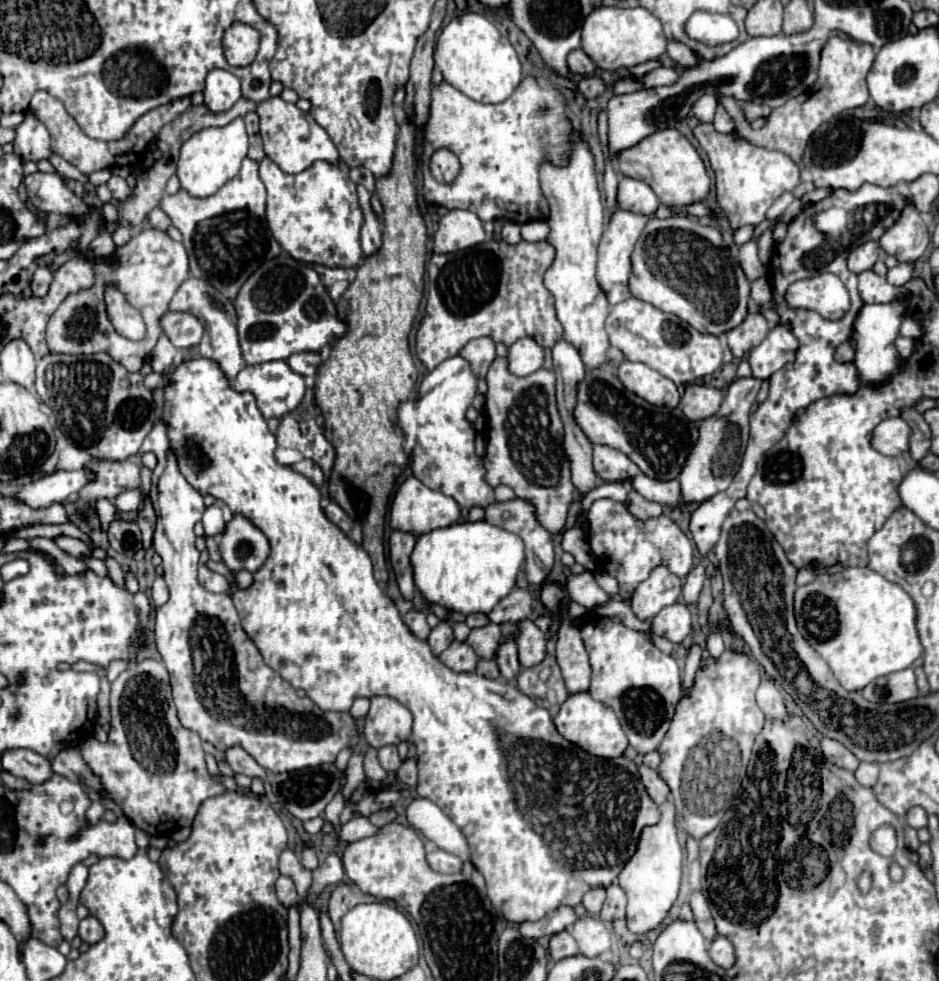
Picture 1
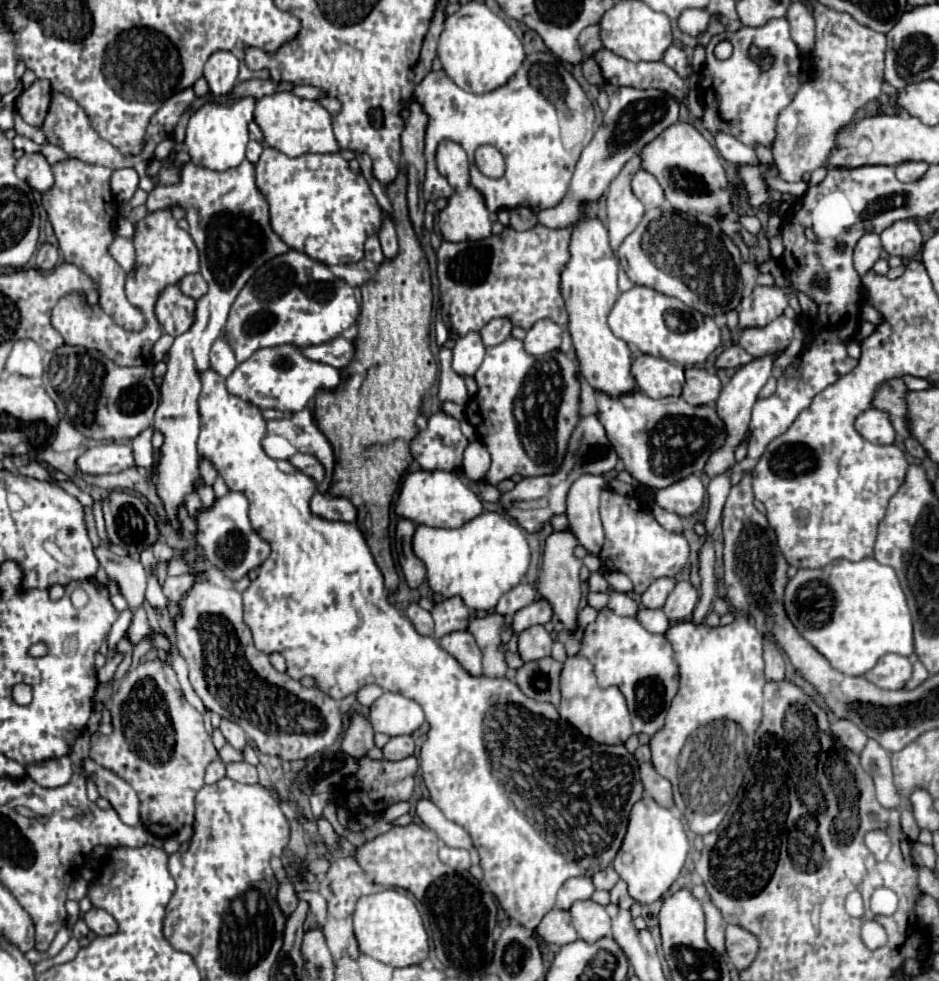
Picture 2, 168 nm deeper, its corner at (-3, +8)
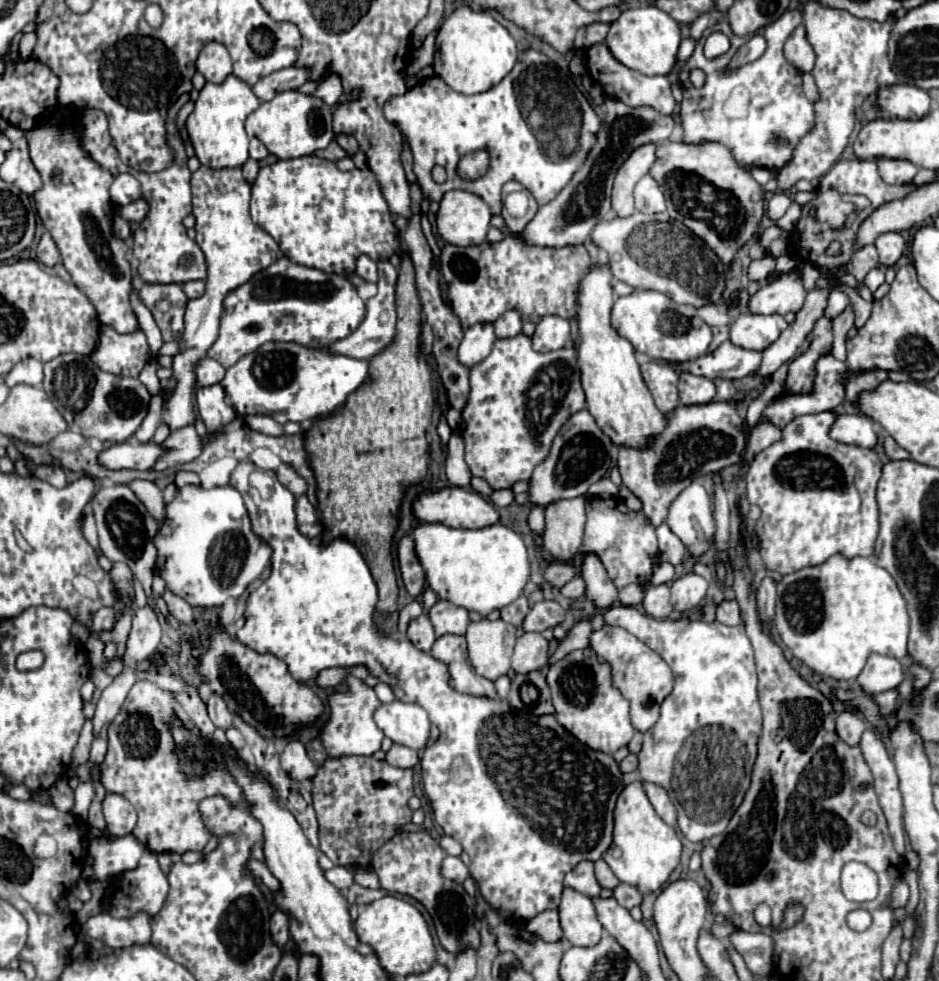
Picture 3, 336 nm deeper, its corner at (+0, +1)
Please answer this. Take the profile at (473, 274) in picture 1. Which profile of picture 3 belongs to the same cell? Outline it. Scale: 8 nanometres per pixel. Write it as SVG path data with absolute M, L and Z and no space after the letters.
M506 235L498 243L482 243L478 247L454 247L444 245L442 249L442 275L448 283L448 295L454 315L460 319L462 329L468 329L476 323L492 323L502 313L514 309L522 315L524 321L538 323L542 317L558 315L572 319L576 315L576 291L582 275L590 267L590 255L584 245L566 245L566 247L538 247L528 245L520 235Z

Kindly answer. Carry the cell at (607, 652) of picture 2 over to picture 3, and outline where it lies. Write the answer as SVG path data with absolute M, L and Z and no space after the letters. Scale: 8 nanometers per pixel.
M602 625L600 629L592 631L590 649L594 649L600 663L610 665L612 685L616 689L620 689L620 693L630 701L632 725L638 731L646 733L658 721L662 701L672 693L674 677L672 677L670 667L666 665L666 661L654 649L650 649L646 643L642 643L638 637L634 637L632 633L628 633L622 627Z

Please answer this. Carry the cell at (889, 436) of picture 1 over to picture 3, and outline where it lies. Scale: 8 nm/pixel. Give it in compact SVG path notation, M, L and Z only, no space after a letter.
M840 415L830 429L830 437L858 447L872 449L878 443L878 435L874 431L874 423L866 415Z

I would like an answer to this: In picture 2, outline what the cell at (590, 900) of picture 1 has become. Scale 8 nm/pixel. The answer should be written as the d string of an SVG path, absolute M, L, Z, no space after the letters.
M611 866L593 874L593 884L597 890L611 890L617 884L617 880L619 880L619 876Z

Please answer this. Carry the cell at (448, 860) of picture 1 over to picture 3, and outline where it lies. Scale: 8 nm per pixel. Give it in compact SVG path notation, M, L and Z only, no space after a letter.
M444 857L442 861L442 875L446 879L452 879L452 881L458 881L462 883L466 877L468 877L468 867L462 863L460 857Z

